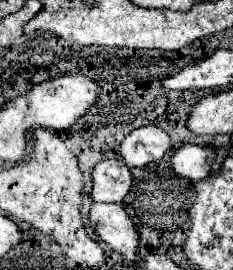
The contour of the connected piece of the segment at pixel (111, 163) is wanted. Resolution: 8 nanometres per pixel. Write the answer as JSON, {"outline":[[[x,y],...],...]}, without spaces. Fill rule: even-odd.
{"outline":[[[122,158],[102,160],[92,168],[92,202],[122,202],[130,190],[132,174]]]}

